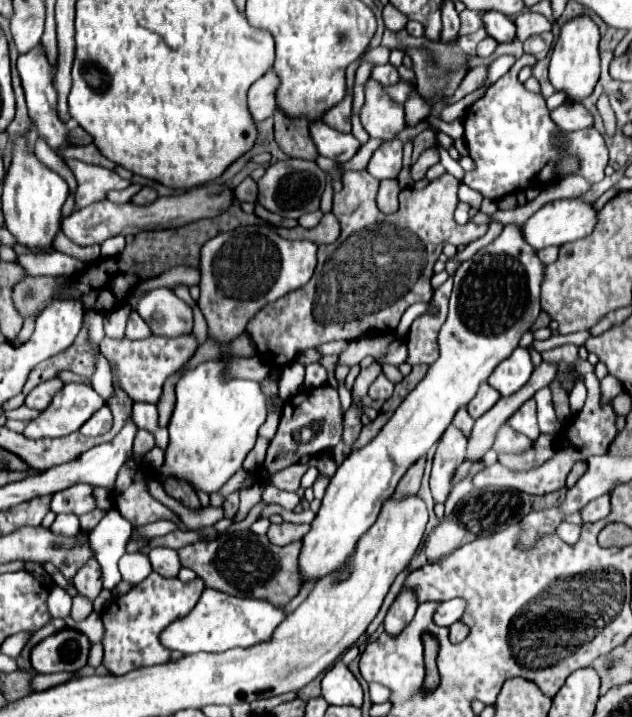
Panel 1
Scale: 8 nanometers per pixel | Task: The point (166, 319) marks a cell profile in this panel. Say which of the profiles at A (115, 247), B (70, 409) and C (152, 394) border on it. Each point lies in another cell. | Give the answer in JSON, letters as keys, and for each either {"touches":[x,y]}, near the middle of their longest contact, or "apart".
{"A":"apart","B":"apart","C":{"touches":[171,336]}}

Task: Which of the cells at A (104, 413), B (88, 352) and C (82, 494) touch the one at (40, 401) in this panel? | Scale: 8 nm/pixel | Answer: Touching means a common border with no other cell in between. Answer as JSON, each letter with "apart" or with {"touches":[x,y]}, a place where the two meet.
{"A":"apart","B":{"touches":[41,382]},"C":"apart"}

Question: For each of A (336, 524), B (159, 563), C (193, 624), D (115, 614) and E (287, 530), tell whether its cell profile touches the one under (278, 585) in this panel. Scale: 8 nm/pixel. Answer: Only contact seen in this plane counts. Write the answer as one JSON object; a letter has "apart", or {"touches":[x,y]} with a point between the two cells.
{"A":{"touches":[297,563]},"B":{"touches":[179,559]},"C":{"touches":[244,596]},"D":{"touches":[202,581]},"E":{"touches":[280,545]}}

